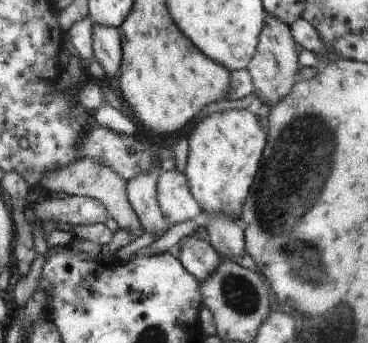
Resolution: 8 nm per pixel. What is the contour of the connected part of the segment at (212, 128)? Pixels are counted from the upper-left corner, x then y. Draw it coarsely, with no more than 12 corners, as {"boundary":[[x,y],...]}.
{"boundary":[[247,108],[190,133],[184,174],[207,215],[239,220],[267,135]]}

